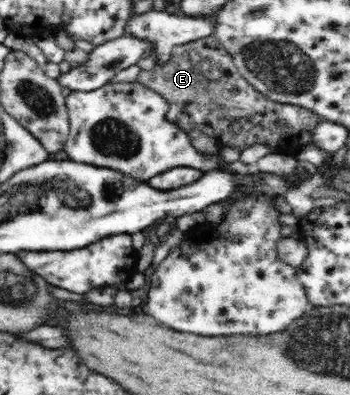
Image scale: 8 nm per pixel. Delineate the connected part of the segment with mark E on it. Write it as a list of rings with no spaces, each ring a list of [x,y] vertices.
[[[214,35],[208,38],[190,40],[185,44],[178,44],[172,49],[172,57],[164,65],[154,65],[152,71],[140,71],[138,83],[157,91],[164,96],[170,104],[167,117],[169,121],[177,124],[180,130],[189,133],[196,130],[204,133],[225,147],[245,150],[259,143],[267,145],[273,154],[296,156],[303,146],[313,141],[315,128],[323,120],[314,111],[308,110],[298,104],[278,103],[258,92],[235,66],[232,56],[216,41]]]

